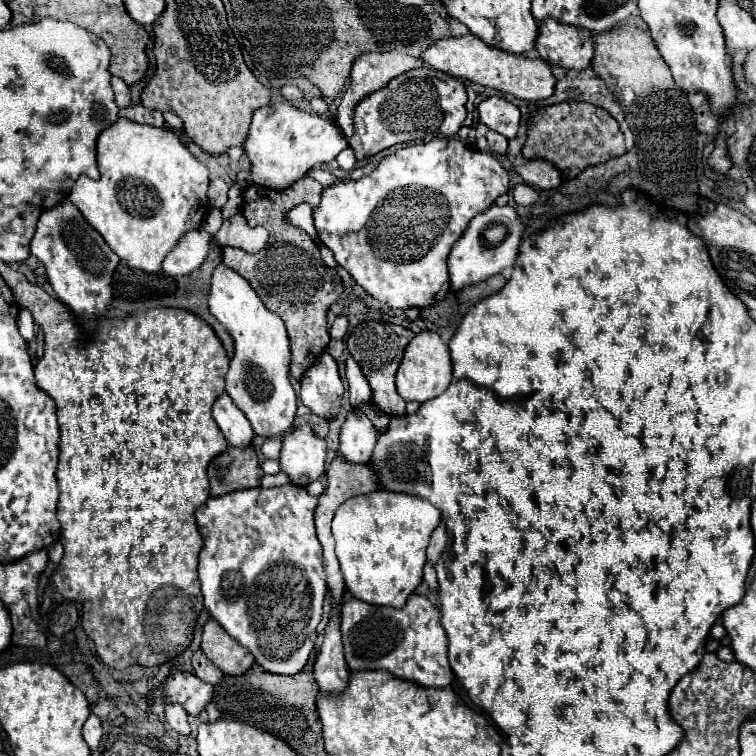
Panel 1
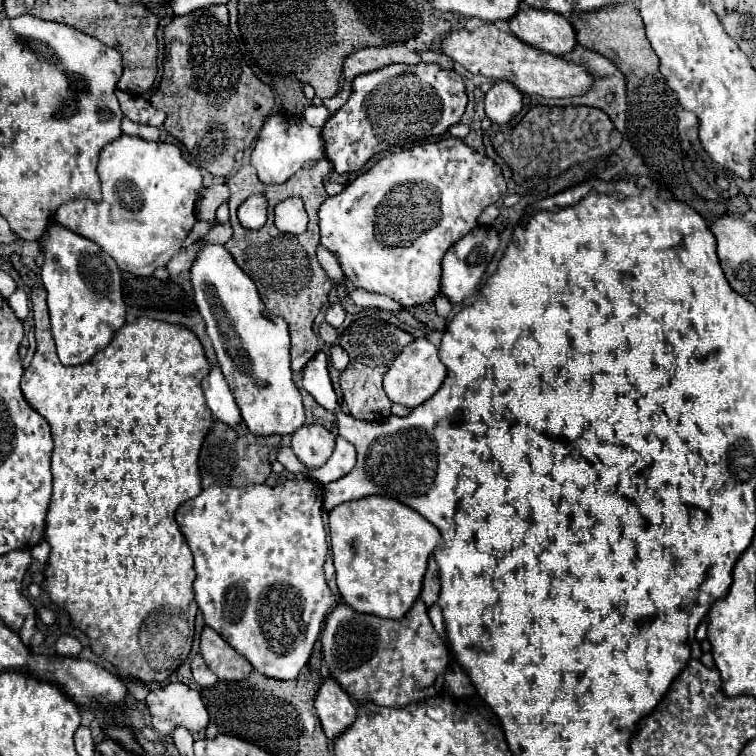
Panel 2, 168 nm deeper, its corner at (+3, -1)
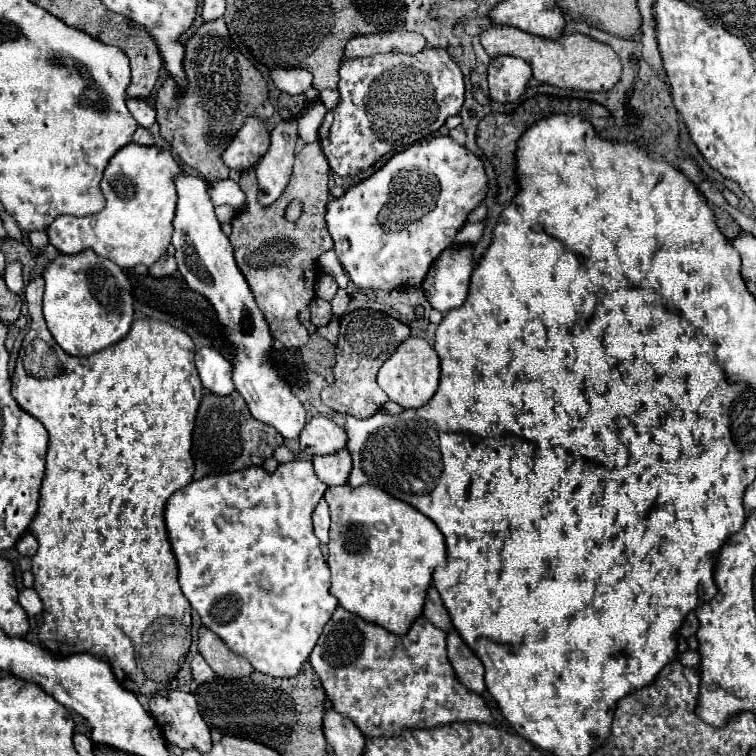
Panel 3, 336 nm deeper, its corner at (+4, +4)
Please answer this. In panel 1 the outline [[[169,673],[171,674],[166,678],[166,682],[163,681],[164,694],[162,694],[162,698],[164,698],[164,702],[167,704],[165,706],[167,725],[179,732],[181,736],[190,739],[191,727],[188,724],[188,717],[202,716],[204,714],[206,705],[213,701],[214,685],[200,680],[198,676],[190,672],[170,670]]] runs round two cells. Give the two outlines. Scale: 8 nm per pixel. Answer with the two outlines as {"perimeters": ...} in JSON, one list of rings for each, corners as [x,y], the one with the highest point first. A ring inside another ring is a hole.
{"perimeters":[[[[170,670],[169,673],[166,682],[163,681],[164,702],[180,704],[188,716],[202,716],[206,705],[213,701],[214,685],[190,672]]],[[[170,704],[165,706],[167,725],[179,732],[185,738],[191,738],[191,727],[188,724],[188,714],[180,704]]]]}

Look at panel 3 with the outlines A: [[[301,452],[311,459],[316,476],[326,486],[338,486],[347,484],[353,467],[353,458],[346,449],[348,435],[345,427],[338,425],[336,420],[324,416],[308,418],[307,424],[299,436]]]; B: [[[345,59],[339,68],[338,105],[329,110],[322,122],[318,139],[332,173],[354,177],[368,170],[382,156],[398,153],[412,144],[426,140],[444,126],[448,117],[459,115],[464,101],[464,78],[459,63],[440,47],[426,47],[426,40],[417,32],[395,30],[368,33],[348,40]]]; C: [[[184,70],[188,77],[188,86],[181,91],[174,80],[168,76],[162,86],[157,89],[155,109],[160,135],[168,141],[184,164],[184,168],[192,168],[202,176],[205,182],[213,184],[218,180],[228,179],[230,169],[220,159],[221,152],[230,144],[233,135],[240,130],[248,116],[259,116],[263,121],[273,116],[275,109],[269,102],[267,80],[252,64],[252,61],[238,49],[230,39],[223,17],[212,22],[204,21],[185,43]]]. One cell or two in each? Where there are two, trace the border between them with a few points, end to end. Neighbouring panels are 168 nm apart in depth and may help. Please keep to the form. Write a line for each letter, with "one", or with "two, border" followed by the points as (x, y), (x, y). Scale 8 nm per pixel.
A: two, border (345, 449), (342, 448), (330, 454), (313, 455), (310, 458)
B: two, border (425, 47), (415, 53), (378, 52), (372, 55), (348, 57), (345, 59)
C: one

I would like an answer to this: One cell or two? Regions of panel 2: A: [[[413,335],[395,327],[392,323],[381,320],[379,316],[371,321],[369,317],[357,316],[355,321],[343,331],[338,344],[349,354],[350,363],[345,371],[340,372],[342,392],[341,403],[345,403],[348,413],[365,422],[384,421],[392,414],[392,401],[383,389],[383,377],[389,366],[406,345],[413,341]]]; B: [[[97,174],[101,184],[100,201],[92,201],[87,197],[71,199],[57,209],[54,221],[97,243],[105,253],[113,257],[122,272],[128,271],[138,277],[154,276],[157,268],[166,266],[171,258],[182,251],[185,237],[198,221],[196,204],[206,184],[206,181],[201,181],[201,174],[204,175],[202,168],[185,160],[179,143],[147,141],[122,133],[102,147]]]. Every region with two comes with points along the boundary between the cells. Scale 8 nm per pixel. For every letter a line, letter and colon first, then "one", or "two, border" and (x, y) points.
A: one
B: one

